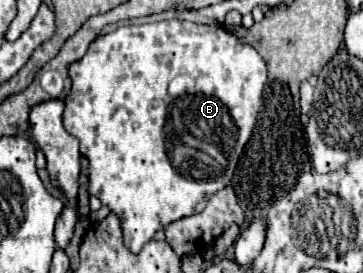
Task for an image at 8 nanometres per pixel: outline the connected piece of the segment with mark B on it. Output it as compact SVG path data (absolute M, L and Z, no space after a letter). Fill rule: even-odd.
M160 20L160 22L118 26L114 32L98 36L96 40L92 40L88 52L80 60L70 64L70 80L72 80L72 88L64 98L64 114L62 114L64 128L80 140L80 152L90 160L90 194L100 198L100 202L120 218L122 230L124 230L124 244L130 252L138 254L142 246L148 240L152 240L160 228L168 226L174 220L200 212L212 194L216 194L218 190L230 184L238 158L254 130L254 124L262 106L262 92L266 84L266 62L252 46L238 42L238 38L232 32L224 30L222 26L206 26L206 24L180 22L180 20ZM180 76L186 78L186 82L190 84L182 84L178 90L178 96L174 96L170 94L170 86Z

